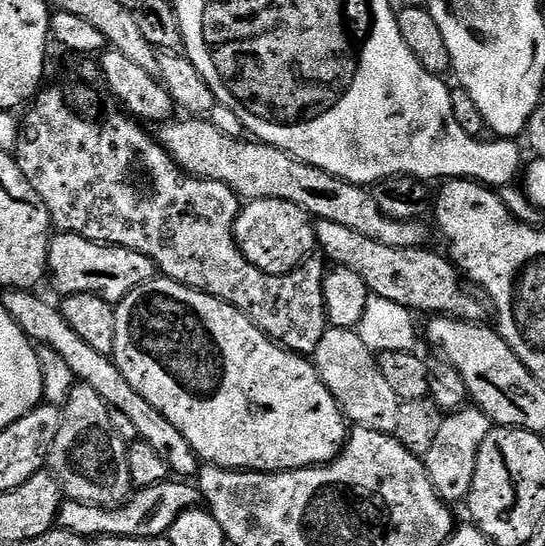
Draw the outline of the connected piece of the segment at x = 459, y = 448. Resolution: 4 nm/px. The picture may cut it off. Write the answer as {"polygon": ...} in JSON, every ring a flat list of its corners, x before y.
{"polygon":[[464,407,448,412,441,423,441,431,437,431,437,439,433,447,429,447,425,464,427,474,437,491,437,495,448,503,462,502,471,490,475,456,485,443,485,435,489,435,493,422,478,407]]}

